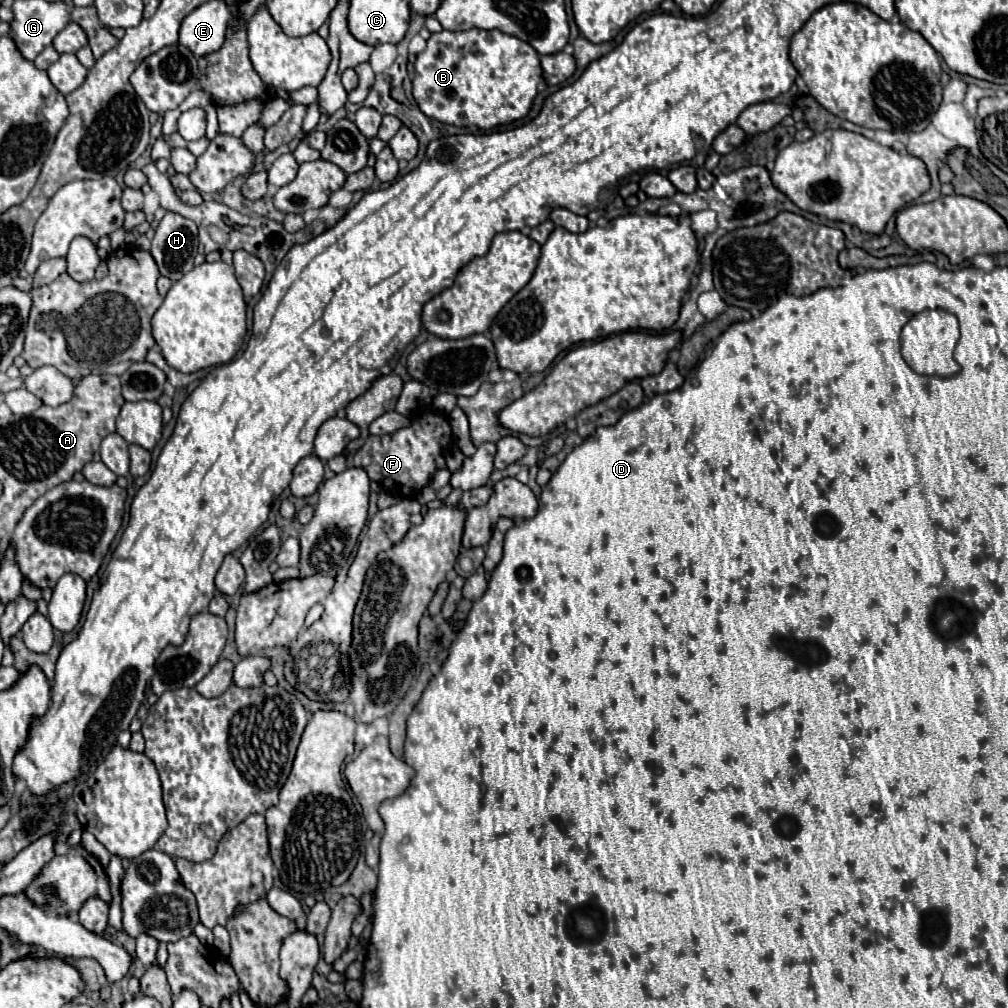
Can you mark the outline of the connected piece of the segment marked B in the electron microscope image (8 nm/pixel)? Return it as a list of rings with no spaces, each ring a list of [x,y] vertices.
[[[443,30],[431,34],[427,48],[417,54],[413,98],[421,112],[433,120],[457,128],[477,126],[489,130],[527,116],[541,82],[539,54],[529,42],[501,30]]]

